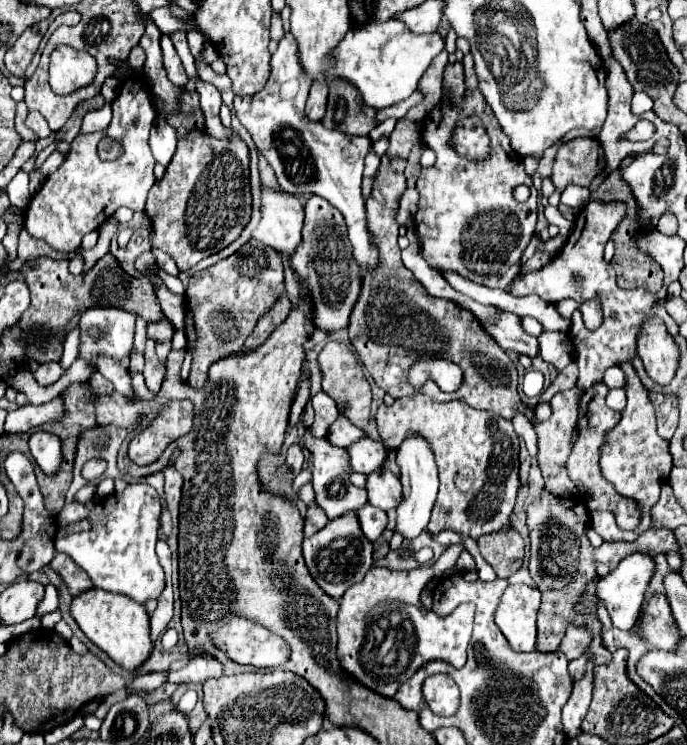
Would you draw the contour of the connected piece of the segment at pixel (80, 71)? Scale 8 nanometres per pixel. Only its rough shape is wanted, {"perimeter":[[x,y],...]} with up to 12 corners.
{"perimeter":[[59,45],[51,53],[49,83],[65,95],[89,85],[97,63],[89,53]]}

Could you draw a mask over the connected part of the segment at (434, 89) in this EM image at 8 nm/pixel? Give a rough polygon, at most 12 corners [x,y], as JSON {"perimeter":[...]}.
{"perimeter":[[447,51],[439,53],[419,81],[425,101],[405,119],[427,117],[441,99]]}

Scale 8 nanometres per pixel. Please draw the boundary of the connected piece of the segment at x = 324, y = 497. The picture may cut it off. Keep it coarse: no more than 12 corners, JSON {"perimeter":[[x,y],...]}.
{"perimeter":[[305,427],[317,505],[329,519],[367,503],[345,447]]}

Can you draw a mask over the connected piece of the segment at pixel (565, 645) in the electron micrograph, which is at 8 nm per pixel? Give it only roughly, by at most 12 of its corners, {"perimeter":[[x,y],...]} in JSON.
{"perimeter":[[567,627],[559,649],[569,661],[589,651],[593,635],[587,627]]}

